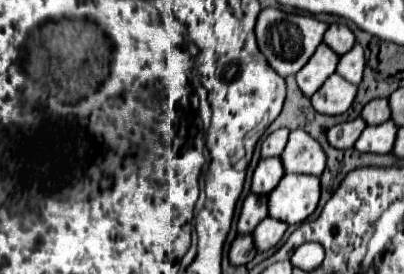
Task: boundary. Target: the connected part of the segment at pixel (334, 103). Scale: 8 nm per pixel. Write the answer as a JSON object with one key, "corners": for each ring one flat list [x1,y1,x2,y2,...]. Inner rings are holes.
{"corners":[[334,73,314,95,312,95,312,105,318,113,324,115,342,115,346,113,356,97,358,87,348,83,344,77]]}

